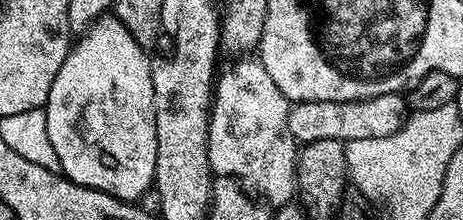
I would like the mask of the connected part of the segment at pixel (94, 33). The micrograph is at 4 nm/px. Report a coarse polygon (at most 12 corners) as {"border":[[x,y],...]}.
{"border":[[115,17],[75,39],[42,109],[69,182],[156,180],[150,61]]}

